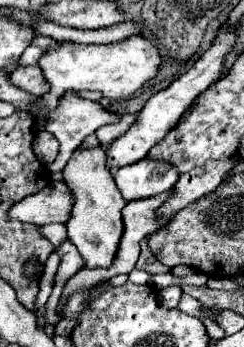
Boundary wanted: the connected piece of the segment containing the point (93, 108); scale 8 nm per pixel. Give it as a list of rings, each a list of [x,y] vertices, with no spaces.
[[[69,92],[69,94],[65,94],[63,100],[59,102],[57,110],[53,110],[51,114],[39,116],[39,118],[47,118],[47,120],[49,120],[47,126],[45,126],[45,130],[49,130],[49,132],[59,140],[59,144],[61,144],[57,160],[49,166],[49,174],[51,174],[53,180],[63,180],[63,166],[67,164],[67,160],[69,160],[69,156],[75,152],[75,148],[77,148],[89,134],[93,134],[99,126],[119,122],[119,120],[121,120],[121,114],[115,114],[115,112],[99,106],[97,102],[83,100],[83,98],[79,98],[75,92]]]

